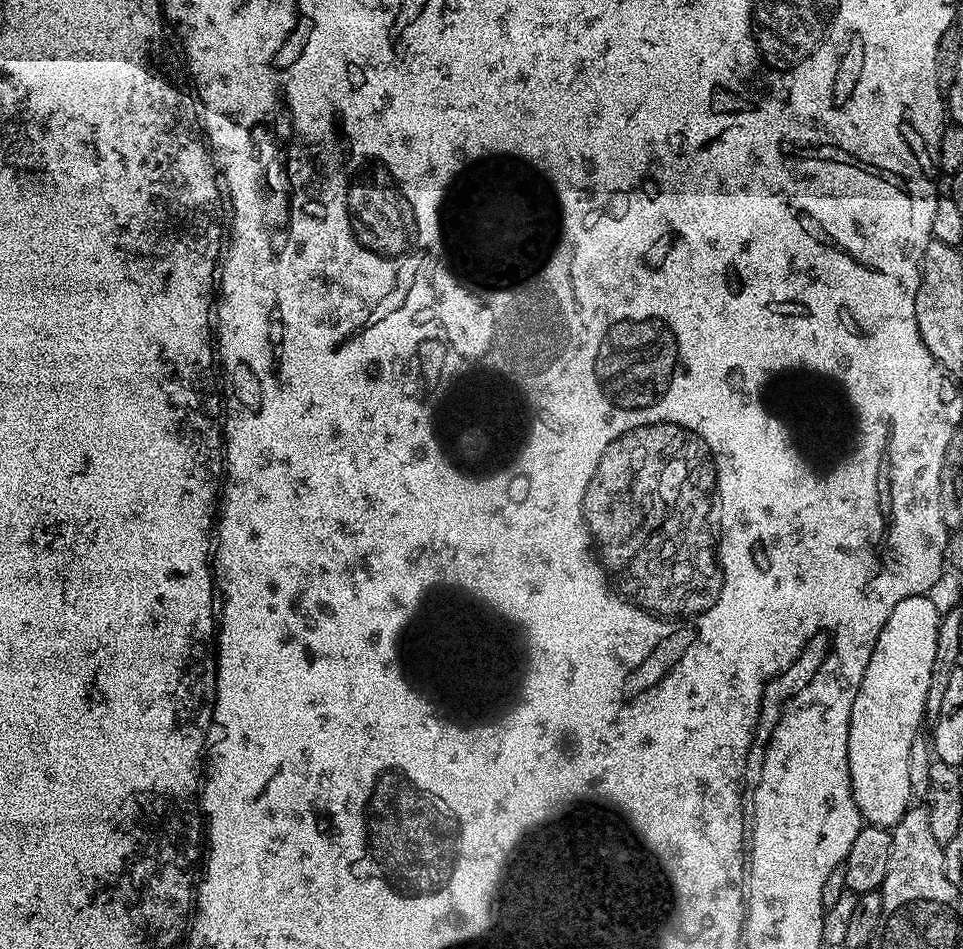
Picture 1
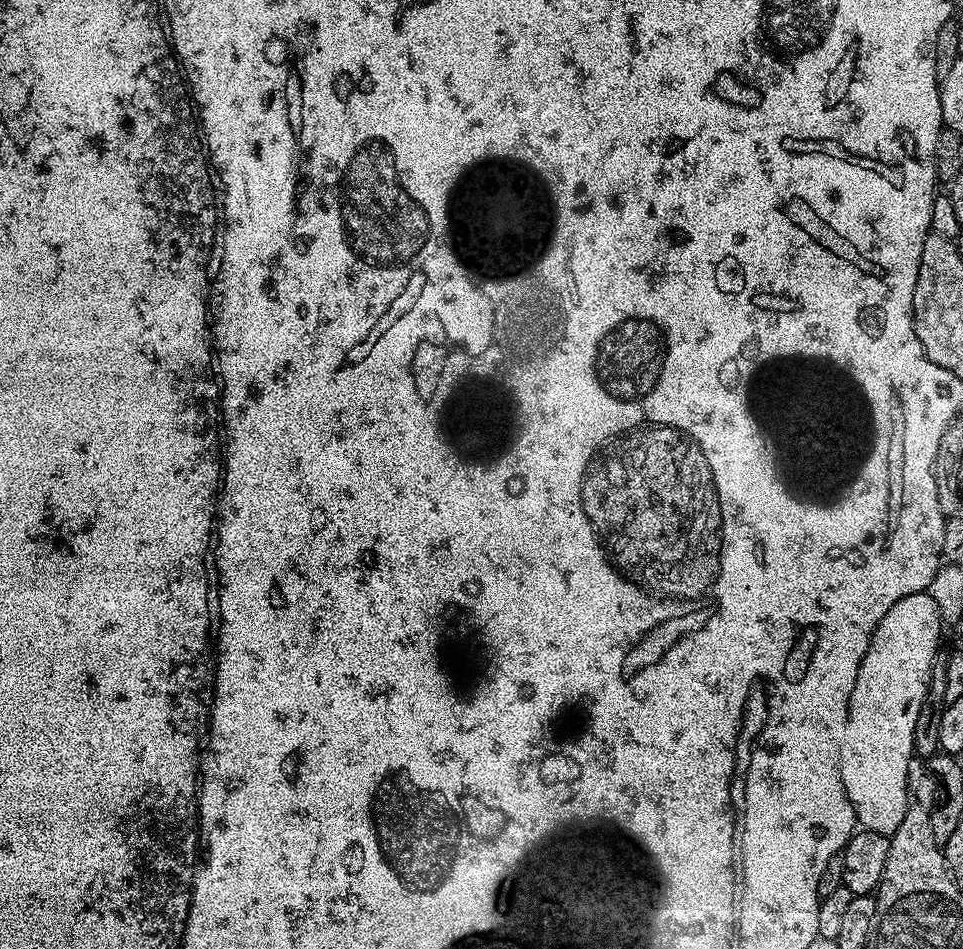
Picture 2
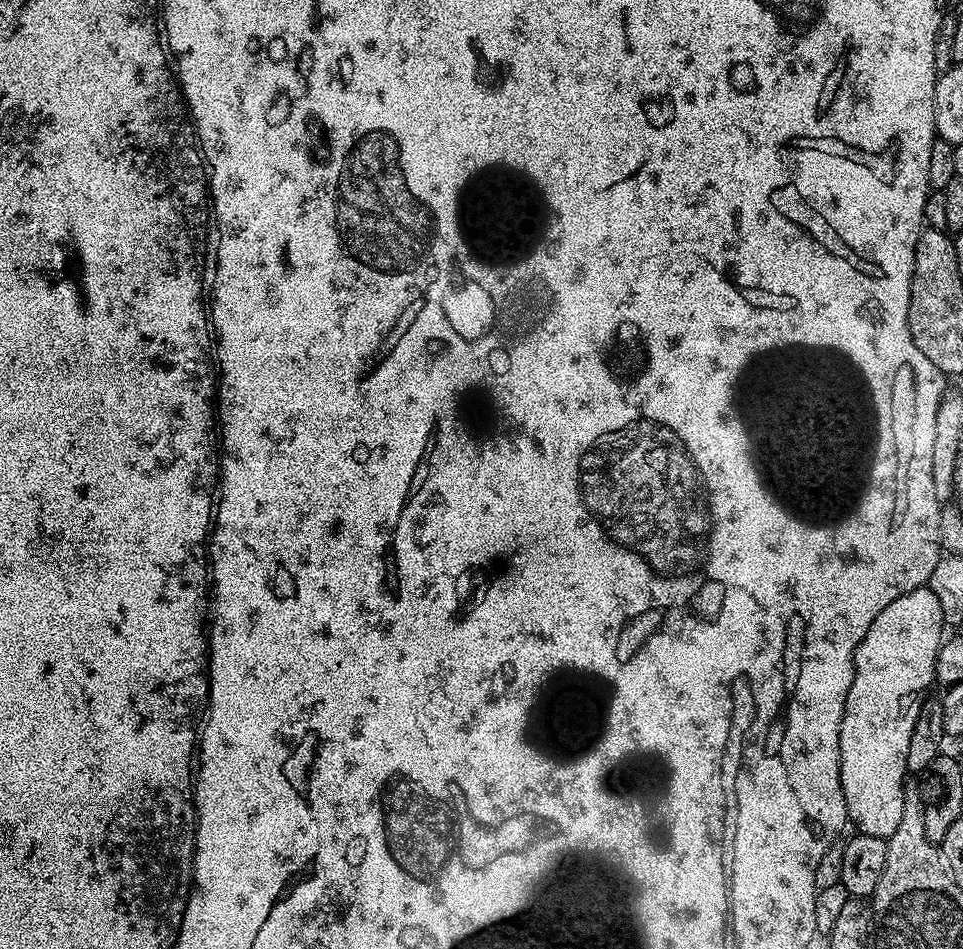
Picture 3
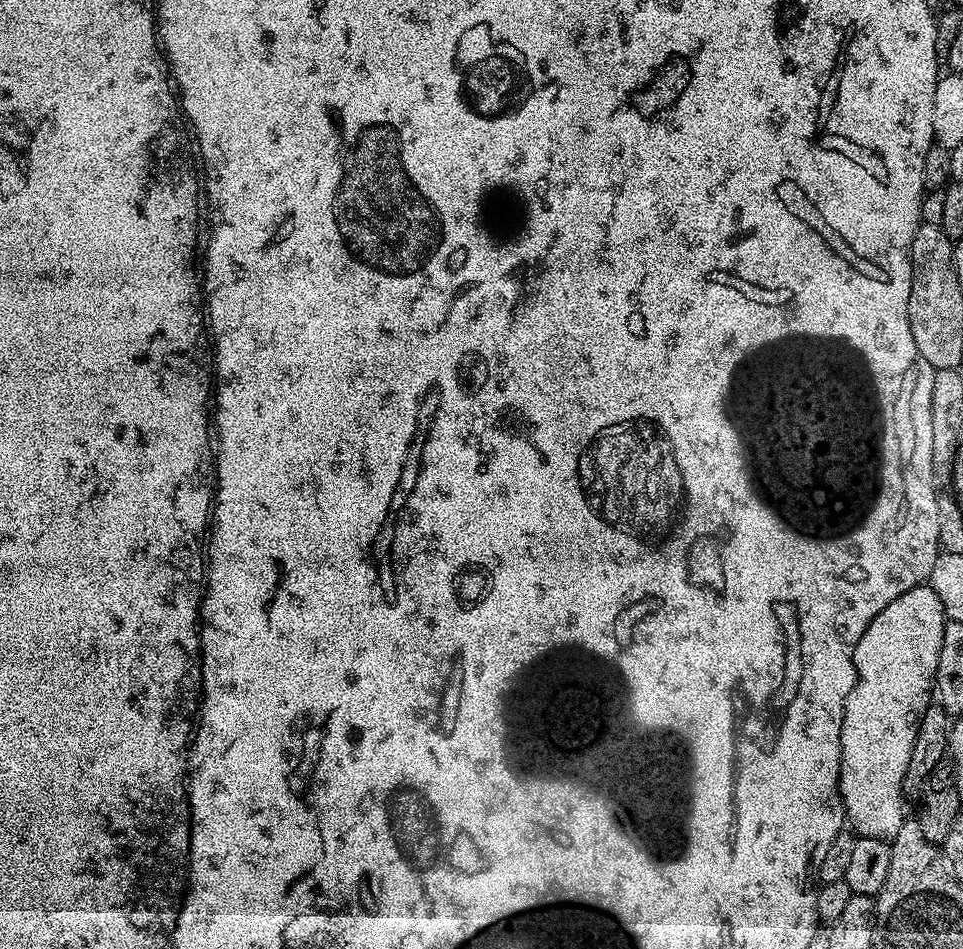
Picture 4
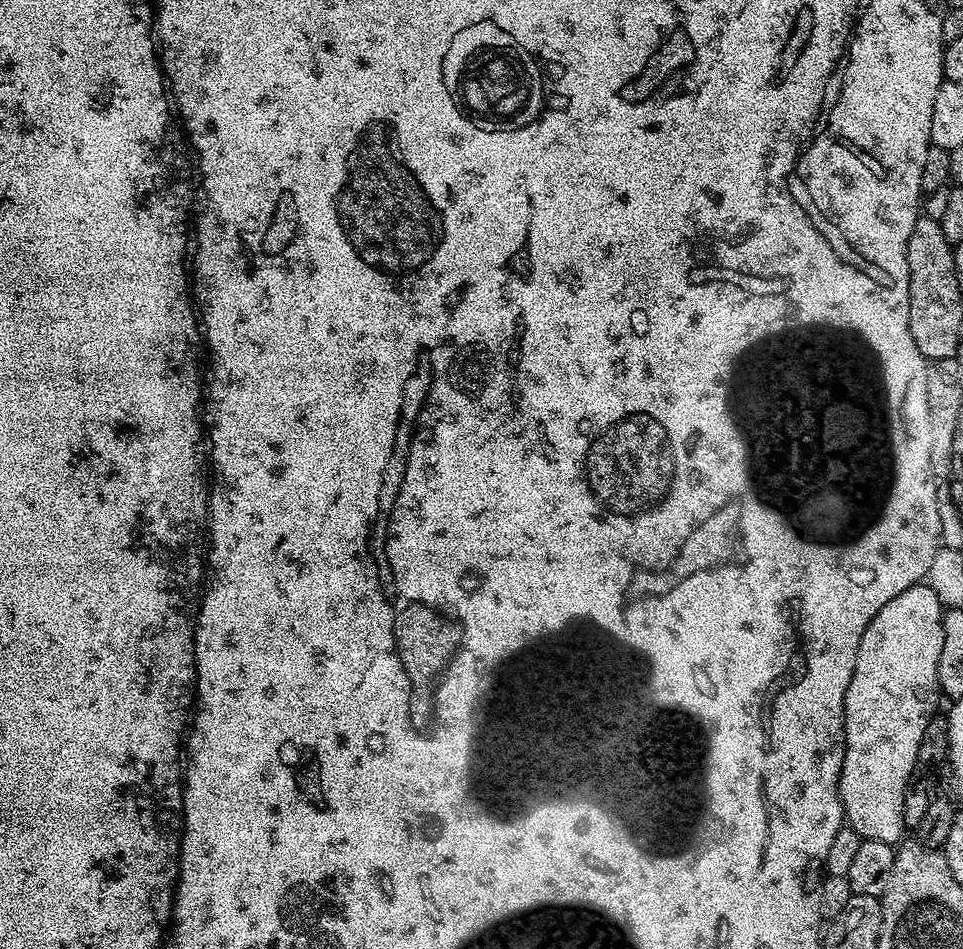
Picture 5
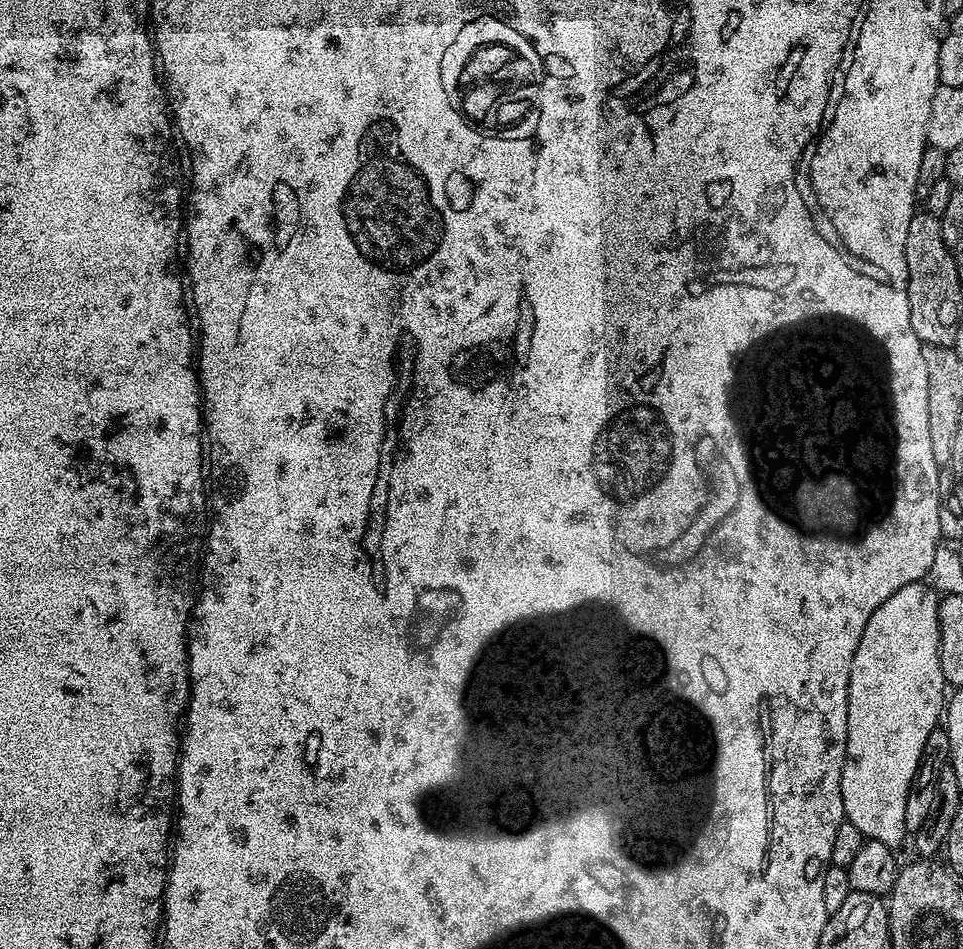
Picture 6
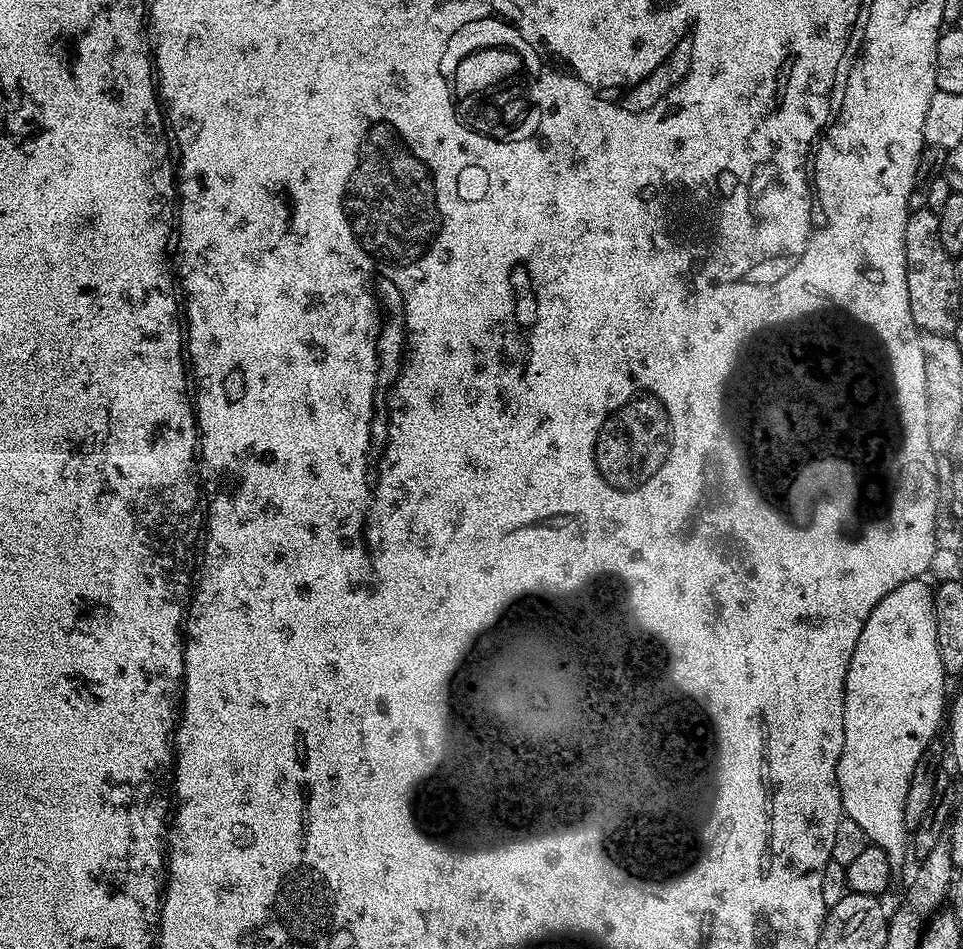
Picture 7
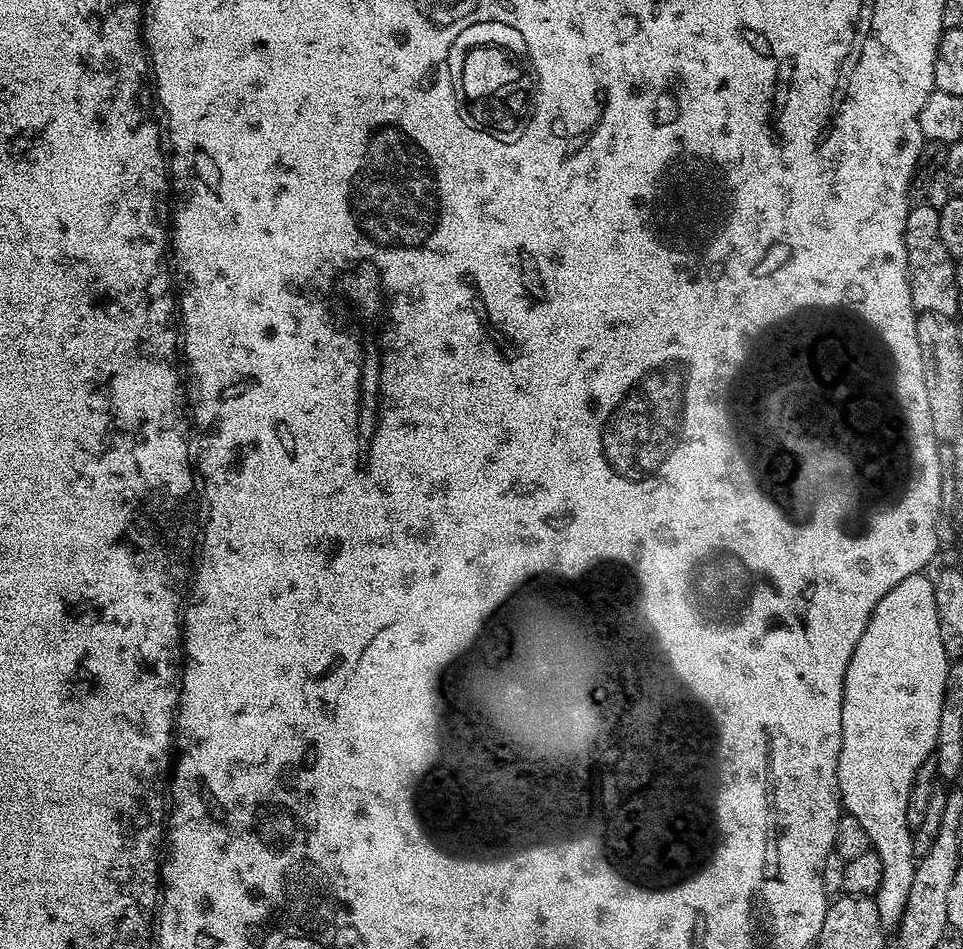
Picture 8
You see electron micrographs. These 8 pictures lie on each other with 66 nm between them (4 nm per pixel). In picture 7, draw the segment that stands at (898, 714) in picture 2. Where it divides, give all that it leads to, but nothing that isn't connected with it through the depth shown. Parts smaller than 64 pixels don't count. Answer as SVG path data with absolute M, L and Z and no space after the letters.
M923 579L902 582L866 618L858 646L850 658L844 691L844 749L838 762L836 777L840 797L844 803L844 816L858 822L868 835L869 845L880 848L900 866L904 851L910 848L910 829L906 826L904 807L906 790L912 781L914 766L922 758L926 746L937 739L940 723L946 720L944 680L946 673L942 658L938 658L938 630L934 626L933 589L924 585Z

